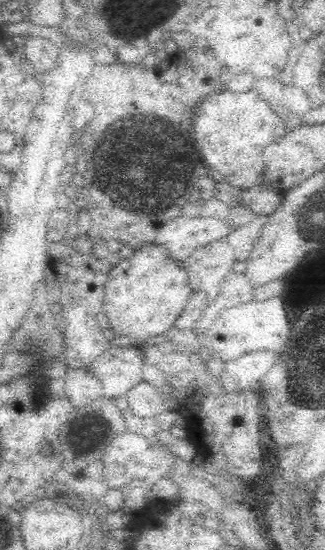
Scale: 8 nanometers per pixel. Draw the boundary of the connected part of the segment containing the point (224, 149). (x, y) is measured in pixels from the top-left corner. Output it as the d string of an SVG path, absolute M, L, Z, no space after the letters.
M252 90L234 94L234 92L222 92L208 96L202 106L196 107L196 116L191 120L191 136L196 142L196 153L204 158L208 168L214 168L222 174L226 182L238 188L250 188L258 182L264 160L262 160L262 150L282 132L284 136L284 124L280 130L278 118L272 120L276 114L272 108L256 96Z

